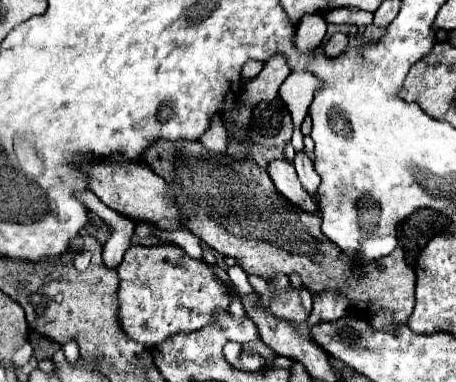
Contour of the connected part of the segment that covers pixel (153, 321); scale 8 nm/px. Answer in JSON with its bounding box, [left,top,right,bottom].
[116,244,230,348]

